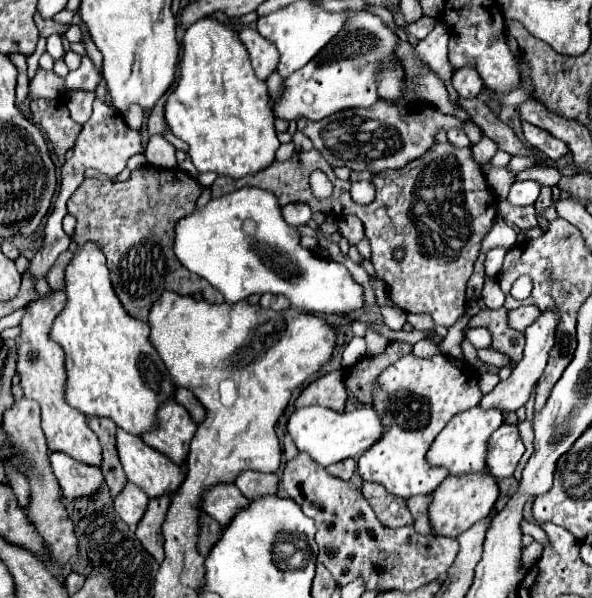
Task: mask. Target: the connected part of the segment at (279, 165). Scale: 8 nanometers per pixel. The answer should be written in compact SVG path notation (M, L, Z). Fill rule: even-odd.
M444 142L434 144L434 148L406 164L406 168L378 174L354 172L354 180L370 180L376 186L376 198L366 206L352 200L350 182L338 180L318 150L294 152L290 160L274 162L270 168L258 172L258 176L246 176L242 180L226 180L226 176L220 176L210 190L212 198L220 198L244 186L254 186L278 196L282 206L302 202L308 204L312 212L328 210L334 216L356 214L372 246L370 262L376 276L388 284L392 302L412 314L430 314L436 326L450 328L466 312L466 282L472 276L482 236L490 230L498 214L498 204L492 204L492 192L482 176L480 164L468 160L468 148L460 150ZM316 168L324 168L334 184L334 194L324 202L316 200L308 186L308 176ZM396 250L404 250L402 260L396 258Z

